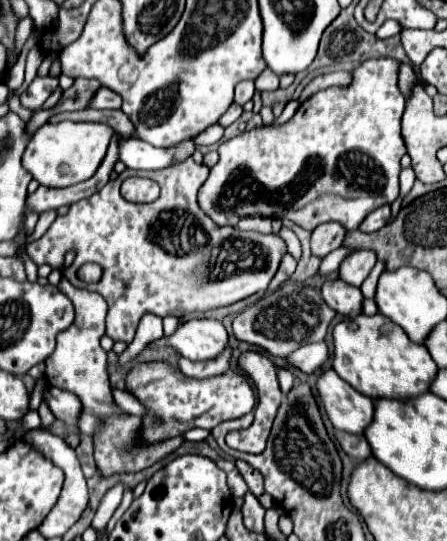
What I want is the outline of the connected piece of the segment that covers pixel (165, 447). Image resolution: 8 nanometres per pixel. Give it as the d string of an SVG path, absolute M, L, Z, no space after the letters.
M134 414L110 416L110 418L104 418L104 422L106 422L106 428L102 432L98 432L94 438L94 458L104 476L118 474L118 472L138 472L142 468L148 468L156 460L174 452L184 440L182 436L178 436L178 438L168 438L168 440L160 440L160 442L144 442L140 436L142 428L144 428L142 418L134 416Z

